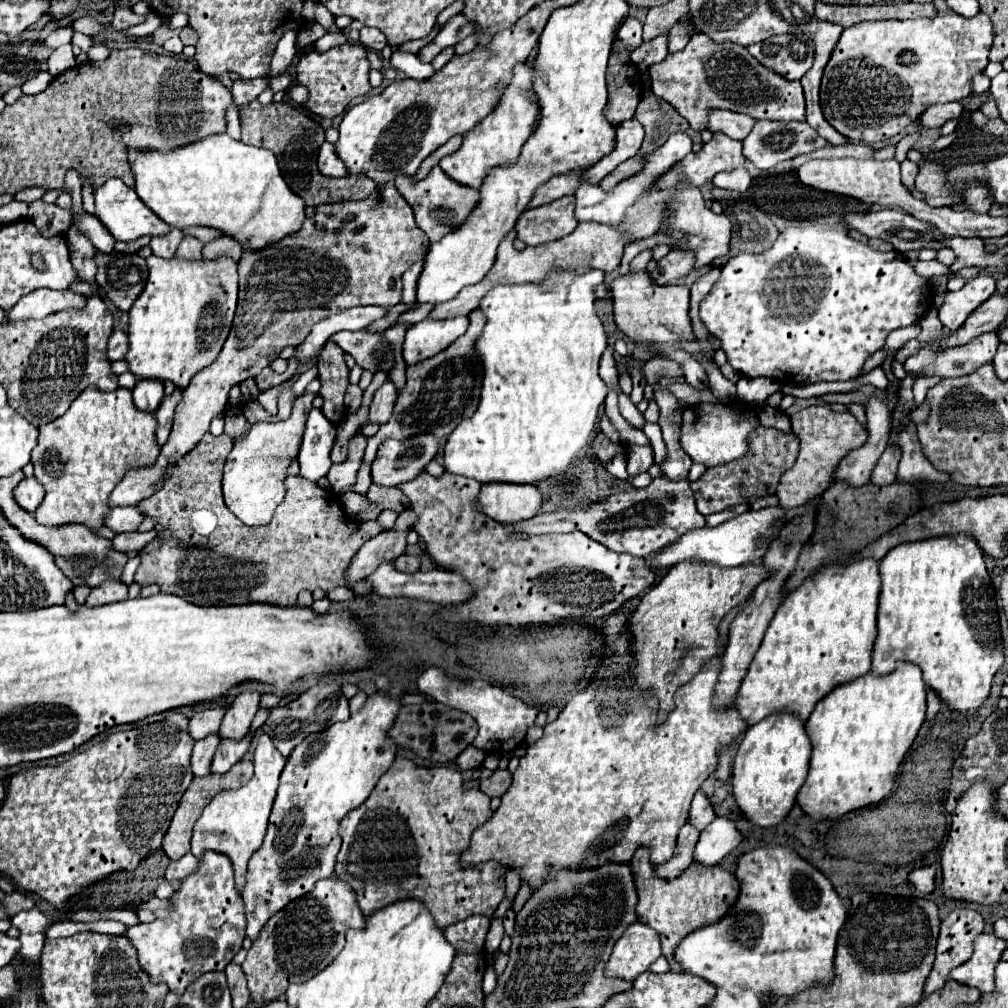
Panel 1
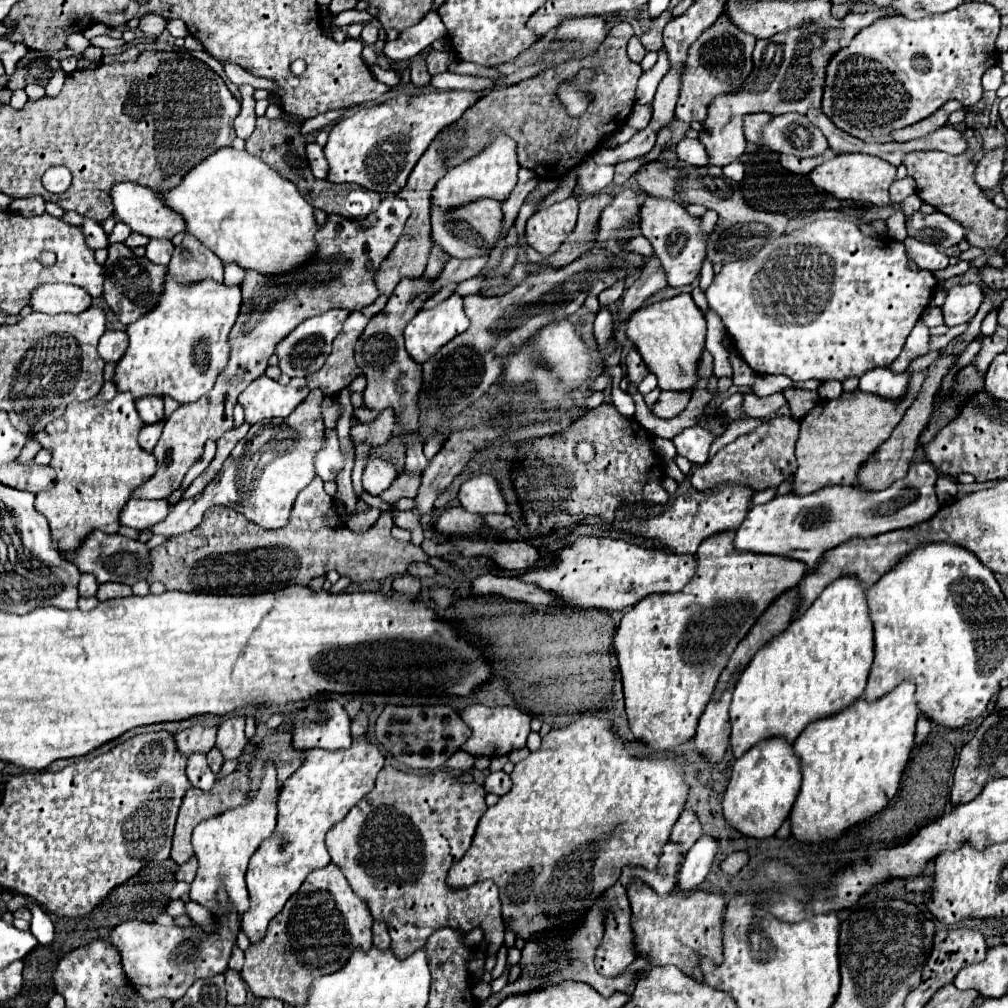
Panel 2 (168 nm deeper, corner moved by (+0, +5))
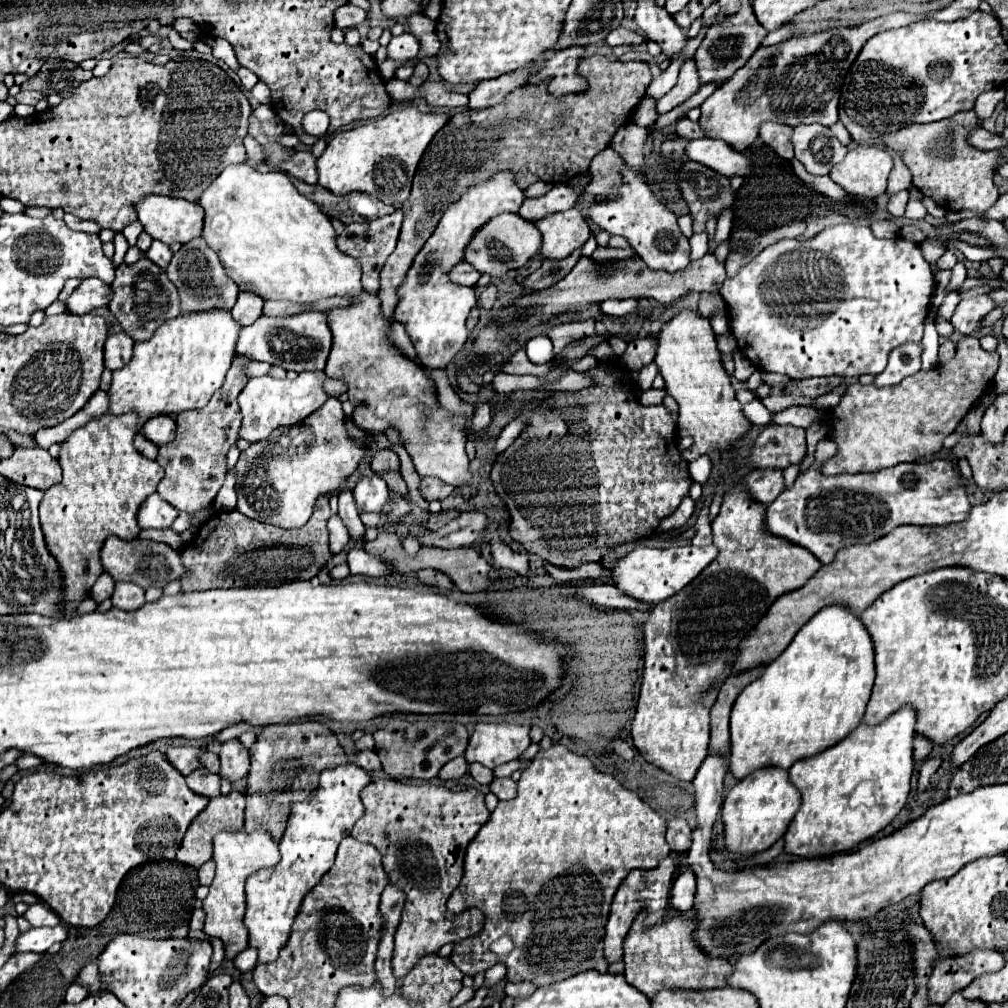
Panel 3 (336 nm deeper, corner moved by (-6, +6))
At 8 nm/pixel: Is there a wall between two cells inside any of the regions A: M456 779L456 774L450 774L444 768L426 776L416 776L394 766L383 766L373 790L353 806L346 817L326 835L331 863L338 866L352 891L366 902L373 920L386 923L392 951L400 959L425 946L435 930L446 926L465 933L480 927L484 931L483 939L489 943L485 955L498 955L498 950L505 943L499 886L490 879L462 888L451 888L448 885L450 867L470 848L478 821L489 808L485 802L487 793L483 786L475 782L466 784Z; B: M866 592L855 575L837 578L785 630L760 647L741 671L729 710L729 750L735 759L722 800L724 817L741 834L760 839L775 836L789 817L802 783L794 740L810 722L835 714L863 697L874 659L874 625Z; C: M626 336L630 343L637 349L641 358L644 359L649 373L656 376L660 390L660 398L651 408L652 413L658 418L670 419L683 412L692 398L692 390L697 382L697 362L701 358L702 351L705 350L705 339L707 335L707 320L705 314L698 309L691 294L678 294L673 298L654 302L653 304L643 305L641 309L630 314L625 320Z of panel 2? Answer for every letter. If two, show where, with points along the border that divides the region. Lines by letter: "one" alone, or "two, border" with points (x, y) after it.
A: one
B: two, border (792, 743), (782, 736), (762, 738), (735, 758)
C: two, border (662, 391), (668, 389), (689, 389), (691, 391)

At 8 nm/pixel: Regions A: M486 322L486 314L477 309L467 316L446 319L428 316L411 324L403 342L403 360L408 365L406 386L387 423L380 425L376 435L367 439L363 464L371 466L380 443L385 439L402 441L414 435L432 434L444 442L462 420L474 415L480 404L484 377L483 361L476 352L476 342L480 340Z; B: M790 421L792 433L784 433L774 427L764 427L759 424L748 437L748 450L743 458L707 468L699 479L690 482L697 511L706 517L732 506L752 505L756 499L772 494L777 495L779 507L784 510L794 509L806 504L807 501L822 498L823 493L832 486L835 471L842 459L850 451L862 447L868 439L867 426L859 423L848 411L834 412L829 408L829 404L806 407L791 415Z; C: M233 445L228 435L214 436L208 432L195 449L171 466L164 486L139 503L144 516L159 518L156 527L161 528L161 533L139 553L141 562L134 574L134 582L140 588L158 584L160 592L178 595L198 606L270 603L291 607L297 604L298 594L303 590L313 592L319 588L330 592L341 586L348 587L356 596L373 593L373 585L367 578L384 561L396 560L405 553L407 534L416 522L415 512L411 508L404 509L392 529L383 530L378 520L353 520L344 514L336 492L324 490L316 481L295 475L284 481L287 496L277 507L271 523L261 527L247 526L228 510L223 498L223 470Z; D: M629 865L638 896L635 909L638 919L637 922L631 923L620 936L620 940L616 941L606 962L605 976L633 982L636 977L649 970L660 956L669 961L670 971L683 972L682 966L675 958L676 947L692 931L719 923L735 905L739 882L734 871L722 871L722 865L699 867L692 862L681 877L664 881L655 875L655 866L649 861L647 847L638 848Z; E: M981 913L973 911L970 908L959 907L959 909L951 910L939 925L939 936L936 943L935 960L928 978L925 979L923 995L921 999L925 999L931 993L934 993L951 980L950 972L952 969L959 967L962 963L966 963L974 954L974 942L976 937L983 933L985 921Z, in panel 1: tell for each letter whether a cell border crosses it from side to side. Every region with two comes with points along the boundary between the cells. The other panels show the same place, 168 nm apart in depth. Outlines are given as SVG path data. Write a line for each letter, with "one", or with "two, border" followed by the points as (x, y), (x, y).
A: two, border (467, 315), (468, 326), (462, 334), (439, 352), (408, 366)
B: two, border (792, 432), (798, 438), (797, 456), (795, 462), (779, 479), (775, 493)
C: two, border (382, 529), (355, 553), (344, 575), (351, 582), (357, 582), (366, 578)
D: two, border (637, 922), (646, 923), (655, 932), (659, 939), (662, 955)
E: one

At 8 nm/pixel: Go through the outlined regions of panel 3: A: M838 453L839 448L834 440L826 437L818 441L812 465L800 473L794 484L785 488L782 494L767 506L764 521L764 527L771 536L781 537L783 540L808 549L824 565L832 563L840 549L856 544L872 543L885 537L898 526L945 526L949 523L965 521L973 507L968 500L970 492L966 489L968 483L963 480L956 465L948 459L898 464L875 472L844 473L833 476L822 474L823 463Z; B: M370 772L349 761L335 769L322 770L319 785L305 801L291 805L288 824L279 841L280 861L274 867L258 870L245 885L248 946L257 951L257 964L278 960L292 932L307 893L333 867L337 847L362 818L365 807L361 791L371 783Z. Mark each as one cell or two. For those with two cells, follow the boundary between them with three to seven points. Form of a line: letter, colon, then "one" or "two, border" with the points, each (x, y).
A: one
B: one

